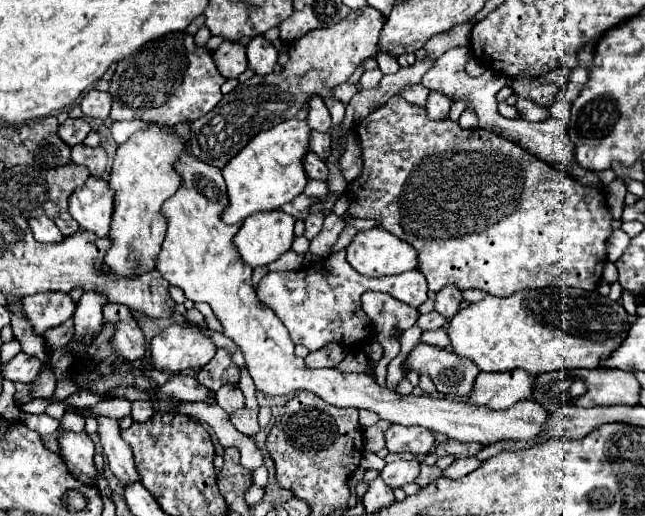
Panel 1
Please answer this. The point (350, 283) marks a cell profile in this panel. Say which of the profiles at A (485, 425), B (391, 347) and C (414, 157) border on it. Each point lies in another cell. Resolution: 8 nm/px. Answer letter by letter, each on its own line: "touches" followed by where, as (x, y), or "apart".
A: touches (276, 316)
B: touches (390, 296)
C: touches (424, 277)

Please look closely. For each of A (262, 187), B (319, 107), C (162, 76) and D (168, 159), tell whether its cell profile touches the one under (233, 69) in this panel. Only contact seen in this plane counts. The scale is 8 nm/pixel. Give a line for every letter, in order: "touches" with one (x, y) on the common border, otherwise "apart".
A: apart
B: apart
C: touches (217, 67)
D: apart

